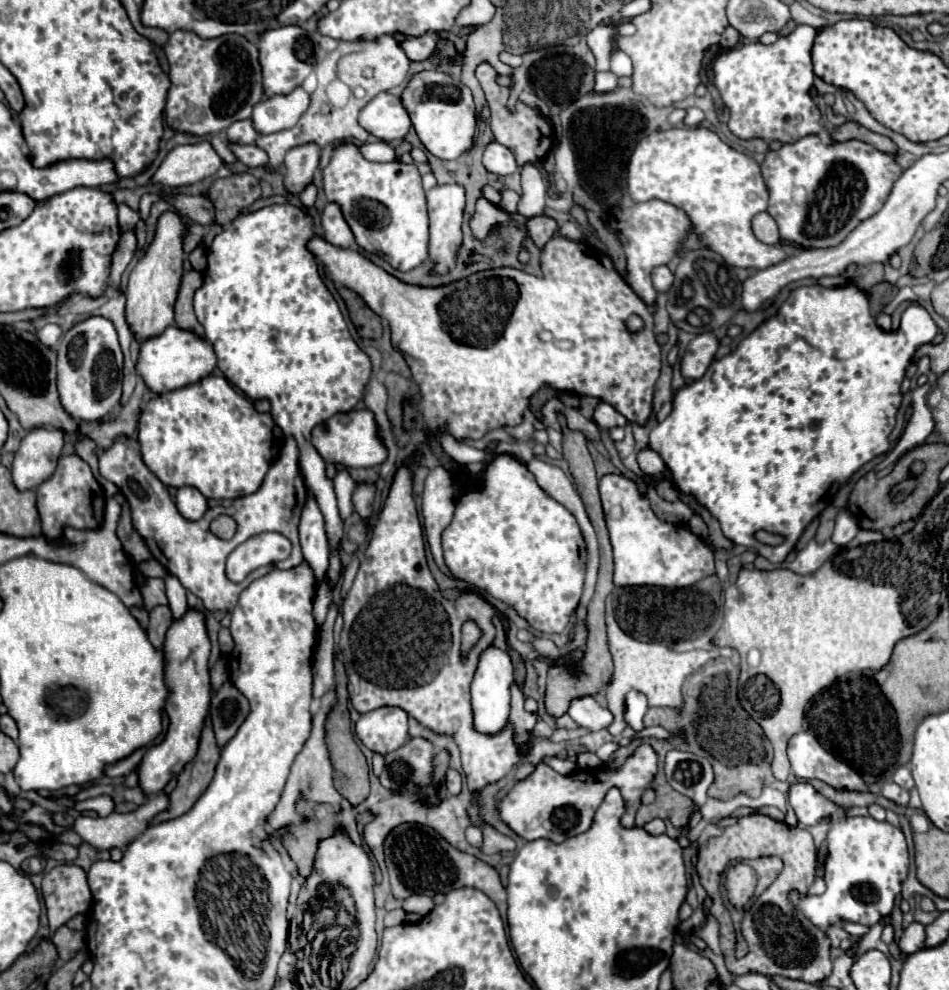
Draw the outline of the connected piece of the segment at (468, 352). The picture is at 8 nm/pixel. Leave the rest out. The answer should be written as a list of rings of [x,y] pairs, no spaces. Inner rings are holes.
[[[317,235],[309,239],[309,251],[323,263],[327,279],[355,291],[379,317],[389,321],[393,347],[405,355],[413,379],[421,389],[417,407],[405,403],[405,423],[409,429],[417,427],[417,417],[421,415],[427,431],[449,431],[455,439],[479,439],[491,429],[519,425],[529,397],[543,385],[603,399],[631,423],[645,423],[651,415],[653,387],[661,369],[651,311],[615,271],[613,261],[587,241],[571,241],[561,235],[550,239],[540,254],[540,264],[548,266],[541,279],[519,269],[501,267],[435,289],[407,285],[373,265],[361,253],[337,249]],[[633,313],[643,319],[639,333],[629,331],[625,323]]]

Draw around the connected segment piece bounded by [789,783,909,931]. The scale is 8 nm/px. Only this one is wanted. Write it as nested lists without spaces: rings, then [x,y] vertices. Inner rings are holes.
[[[811,783],[791,785],[789,803],[795,809],[799,821],[799,813],[803,813],[803,823],[807,825],[817,825],[823,819],[829,819],[831,823],[827,833],[829,853],[825,859],[823,877],[827,883],[825,893],[803,897],[792,891],[789,903],[821,931],[827,931],[831,925],[841,921],[875,925],[881,919],[879,907],[893,909],[895,895],[901,891],[901,883],[907,877],[909,853],[901,829],[889,825],[887,821],[875,821],[873,817],[847,817],[845,807],[825,799],[823,793],[819,793]],[[839,905],[847,905],[847,909],[839,909]]]

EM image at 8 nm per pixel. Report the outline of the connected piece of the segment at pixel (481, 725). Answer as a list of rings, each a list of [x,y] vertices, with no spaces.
[[[489,647],[479,659],[479,667],[471,683],[473,729],[485,735],[497,735],[501,729],[505,729],[505,725],[509,723],[509,709],[511,709],[509,705],[511,683],[513,683],[513,665],[511,665],[509,655],[497,647]]]

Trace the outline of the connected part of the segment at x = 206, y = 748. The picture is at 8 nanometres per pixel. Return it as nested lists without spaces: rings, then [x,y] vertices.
[[[211,721],[205,723],[205,729],[201,733],[199,751],[191,763],[185,765],[185,769],[177,777],[177,789],[169,795],[169,807],[161,813],[157,813],[149,825],[157,825],[161,821],[175,819],[183,813],[187,813],[195,801],[201,797],[201,793],[209,787],[215,767],[219,761],[219,747],[215,743],[215,735],[211,731]]]

